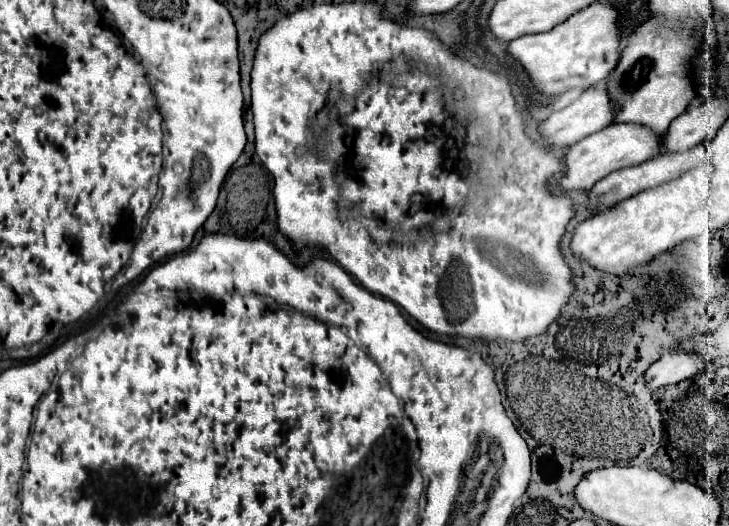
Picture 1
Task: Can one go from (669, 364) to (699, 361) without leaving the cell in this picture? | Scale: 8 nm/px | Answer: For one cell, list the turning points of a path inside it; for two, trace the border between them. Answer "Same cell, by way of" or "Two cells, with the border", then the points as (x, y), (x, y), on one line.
Same cell, by way of (684, 360)

